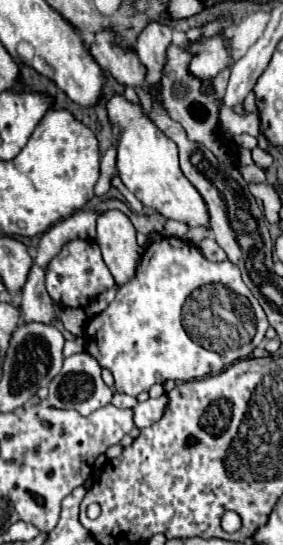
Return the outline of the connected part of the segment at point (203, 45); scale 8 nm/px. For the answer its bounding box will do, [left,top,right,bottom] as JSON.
[186,33,234,95]

